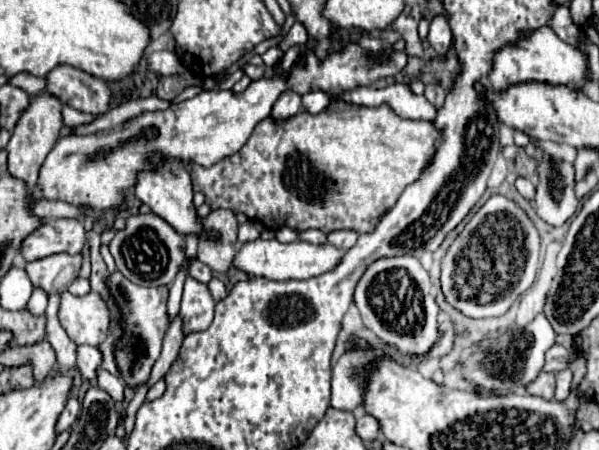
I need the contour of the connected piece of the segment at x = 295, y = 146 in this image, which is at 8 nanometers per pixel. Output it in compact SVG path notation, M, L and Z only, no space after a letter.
M333 101L319 115L301 111L293 121L285 121L285 125L273 125L273 119L267 117L255 127L239 153L221 159L207 169L191 163L189 173L193 189L205 193L207 203L213 209L245 213L249 219L259 221L273 231L287 225L295 231L321 229L323 233L331 233L337 229L351 229L357 233L371 233L379 219L393 209L403 189L415 183L431 163L439 137L441 131L431 121L403 119L389 105L361 107Z

